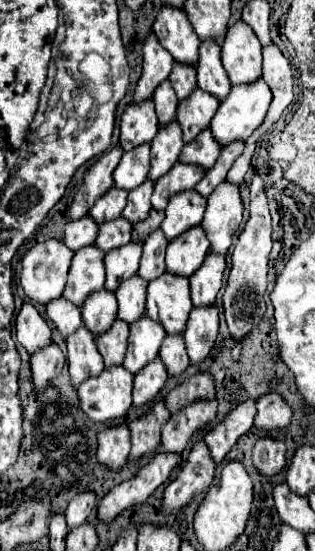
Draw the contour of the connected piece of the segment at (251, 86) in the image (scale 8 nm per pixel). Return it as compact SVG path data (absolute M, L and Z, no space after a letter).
M258 79L254 83L240 83L240 85L232 85L230 93L220 101L220 107L216 111L216 115L212 117L210 129L214 139L224 145L230 143L232 139L248 139L248 135L252 135L254 129L258 129L258 125L264 121L264 115L270 107L272 101L272 93L270 87L266 85L264 79Z

